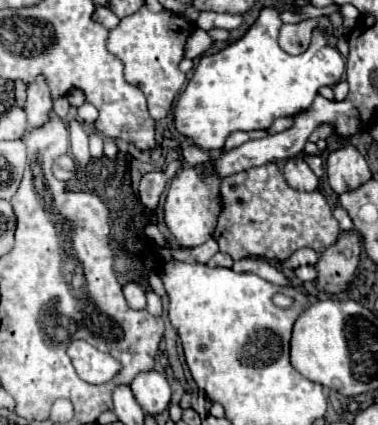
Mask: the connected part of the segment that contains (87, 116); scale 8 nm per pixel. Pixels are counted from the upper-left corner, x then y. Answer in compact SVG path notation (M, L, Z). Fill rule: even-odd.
M83 103L79 109L77 109L77 115L81 121L85 123L93 123L97 119L97 109L91 105L91 103Z

